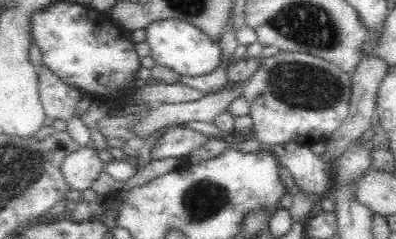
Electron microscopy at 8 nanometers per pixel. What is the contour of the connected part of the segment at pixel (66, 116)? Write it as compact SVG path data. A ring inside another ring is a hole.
M46 66L37 67L36 71L40 100L47 119L61 120L68 125L83 104L68 97L65 83Z

